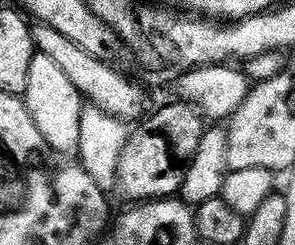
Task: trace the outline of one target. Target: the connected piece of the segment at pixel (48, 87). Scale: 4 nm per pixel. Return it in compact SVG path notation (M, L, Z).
M34 52L31 68L27 71L27 87L23 100L35 127L39 127L47 143L58 155L76 154L83 98L81 92L67 79L67 74L47 55Z

